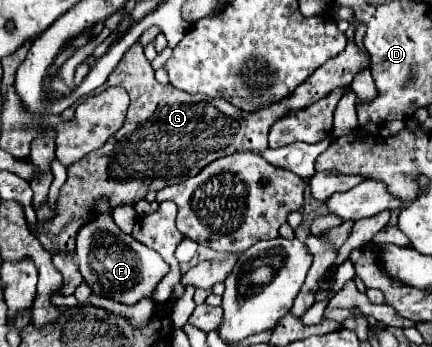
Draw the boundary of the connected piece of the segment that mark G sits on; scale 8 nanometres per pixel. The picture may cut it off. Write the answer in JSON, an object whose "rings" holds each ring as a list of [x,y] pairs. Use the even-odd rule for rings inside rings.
{"rings":[[[137,43],[131,47],[131,51],[127,51],[127,55],[101,87],[109,89],[119,85],[129,93],[131,105],[123,127],[111,135],[111,139],[107,139],[101,149],[87,153],[83,159],[79,159],[79,163],[67,167],[67,181],[61,187],[55,217],[49,223],[37,221],[37,225],[31,229],[47,251],[73,251],[75,235],[79,227],[91,217],[91,203],[95,203],[99,195],[107,195],[111,199],[111,207],[121,203],[133,205],[139,199],[145,199],[149,191],[159,191],[167,185],[175,185],[193,177],[219,157],[233,155],[237,151],[251,151],[261,155],[265,149],[269,149],[267,135],[275,121],[291,111],[313,105],[341,85],[349,85],[355,71],[367,65],[369,57],[363,55],[355,43],[347,43],[343,53],[321,65],[305,83],[295,89],[293,95],[275,101],[269,107],[247,113],[225,99],[187,95],[185,91],[179,91],[171,85],[157,83],[153,67],[145,59],[143,47]]]}

